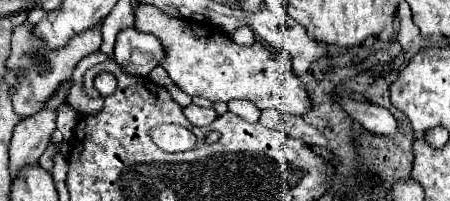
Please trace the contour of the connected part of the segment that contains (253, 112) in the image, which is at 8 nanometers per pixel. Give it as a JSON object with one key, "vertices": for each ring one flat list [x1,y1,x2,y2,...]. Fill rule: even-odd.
{"vertices":[[231,100,228,102,228,111,241,116,248,122,257,122,260,117,260,110,247,100]]}

